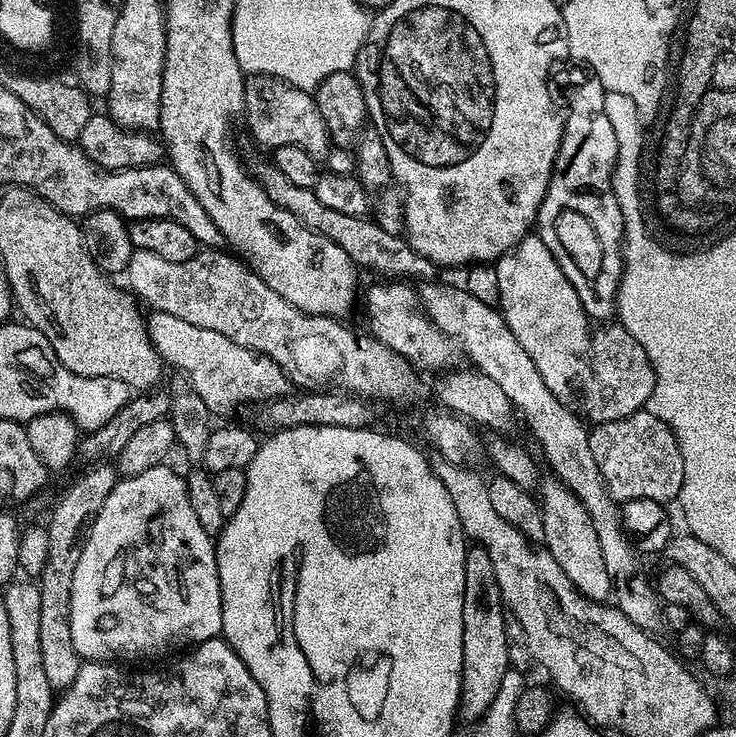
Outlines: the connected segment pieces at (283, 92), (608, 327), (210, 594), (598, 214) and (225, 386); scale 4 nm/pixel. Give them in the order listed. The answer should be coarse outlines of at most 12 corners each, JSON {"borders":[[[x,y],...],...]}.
{"borders":[[[275,76],[244,82],[243,119],[260,144],[327,157],[311,91]],[[619,322],[591,333],[588,416],[641,411],[654,366]],[[117,479],[70,586],[81,661],[221,633],[188,492]],[[605,88],[568,100],[536,216],[546,250],[596,322],[614,316],[619,279],[576,268],[621,251],[612,189],[618,138]],[[153,311],[165,365],[212,414],[289,391],[270,357]]]}

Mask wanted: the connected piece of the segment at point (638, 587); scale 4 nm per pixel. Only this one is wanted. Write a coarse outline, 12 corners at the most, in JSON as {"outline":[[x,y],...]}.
{"outline":[[424,282],[428,317],[494,378],[594,522],[614,604],[662,624],[657,589],[588,449],[589,429],[542,382],[493,305]]}

